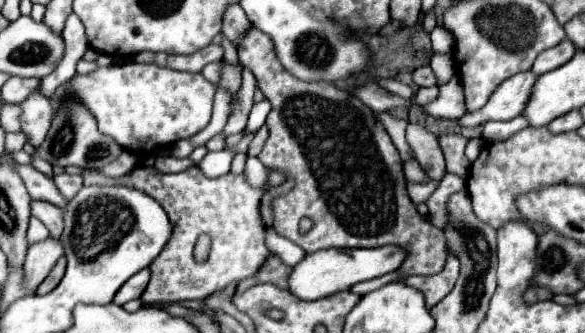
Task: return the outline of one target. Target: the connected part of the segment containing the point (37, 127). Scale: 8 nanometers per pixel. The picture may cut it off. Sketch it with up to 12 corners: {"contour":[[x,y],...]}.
{"contour":[[34,92],[22,104],[22,130],[40,146],[52,122],[50,100]]}

